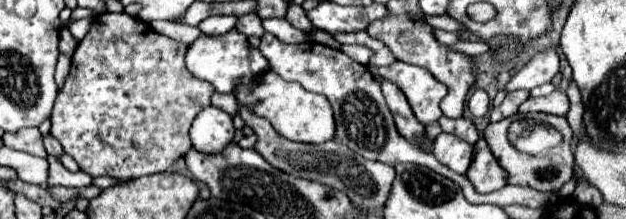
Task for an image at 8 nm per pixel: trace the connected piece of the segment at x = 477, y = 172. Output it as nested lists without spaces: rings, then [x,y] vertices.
[[[480,138],[474,146],[474,158],[466,176],[470,178],[474,188],[482,194],[500,190],[508,184],[508,174],[504,174],[502,166],[496,162],[492,152],[488,150],[488,144],[484,142],[484,138]]]

